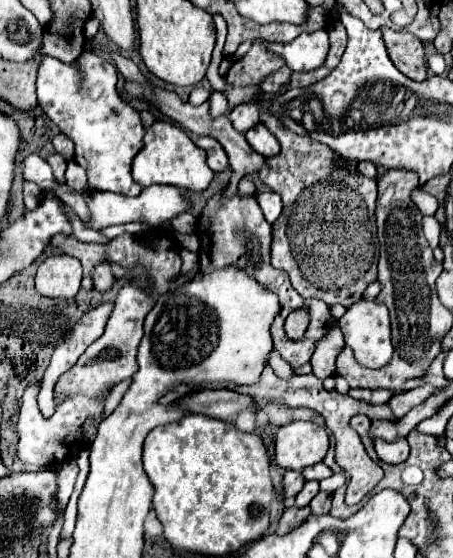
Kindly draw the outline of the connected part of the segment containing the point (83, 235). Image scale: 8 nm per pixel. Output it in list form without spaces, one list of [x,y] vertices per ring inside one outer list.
[[[61,202],[61,207],[67,213],[69,220],[71,222],[73,228],[73,236],[81,241],[81,242],[96,242],[96,243],[108,243],[110,240],[107,239],[101,233],[94,231],[92,233],[92,229],[87,228],[83,221],[76,215],[76,213],[63,202]]]

